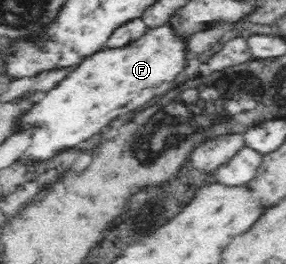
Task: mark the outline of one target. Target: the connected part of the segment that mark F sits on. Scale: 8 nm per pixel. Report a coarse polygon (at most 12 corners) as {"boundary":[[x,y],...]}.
{"boundary":[[172,24],[88,54],[21,116],[21,162],[144,106],[186,68]]}

